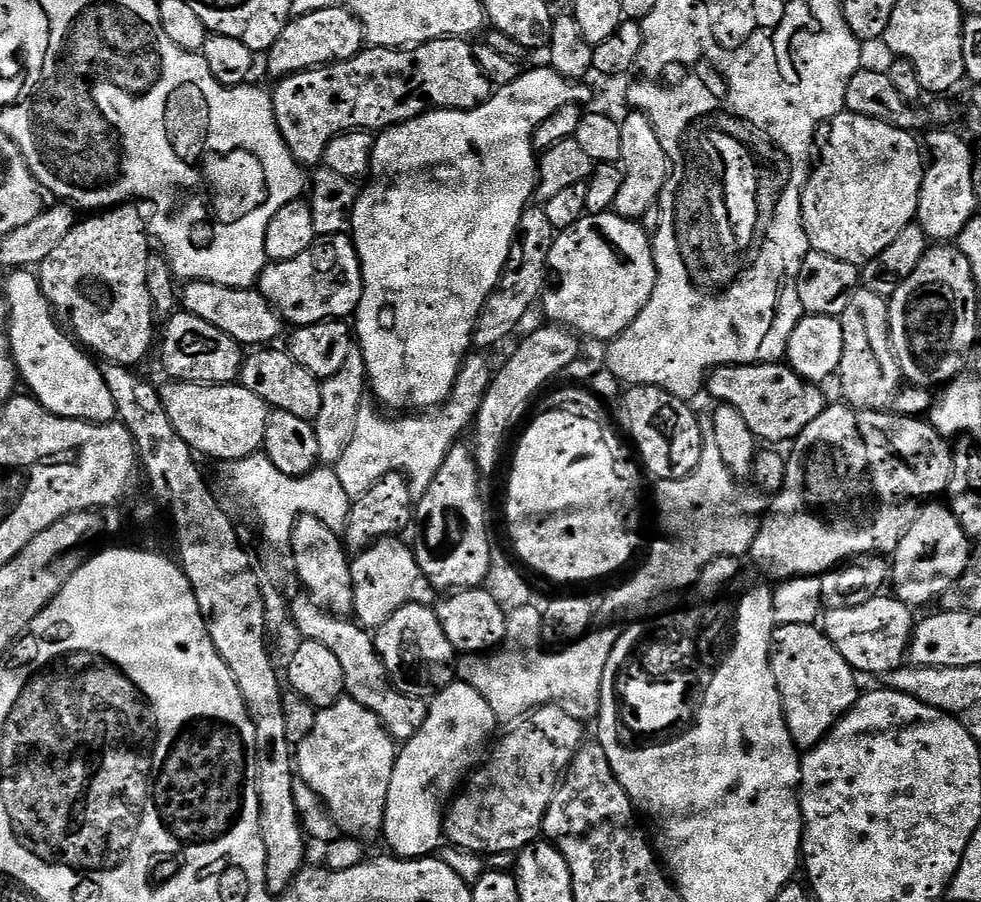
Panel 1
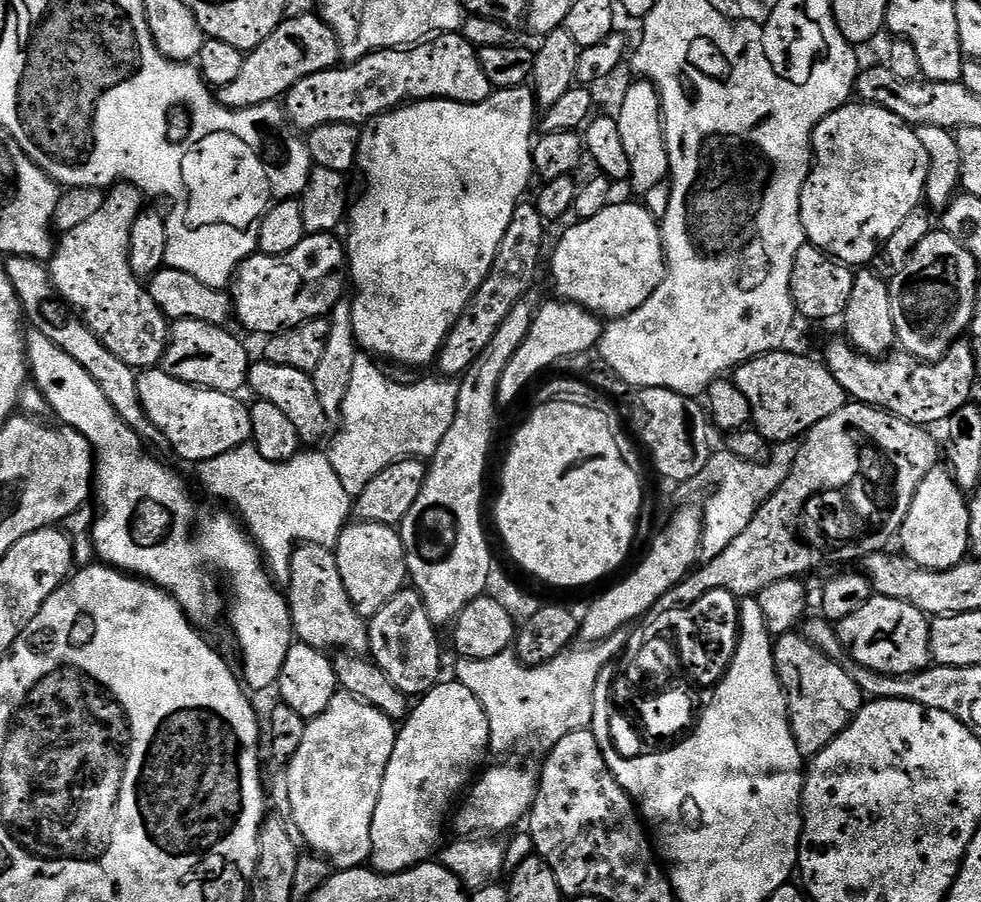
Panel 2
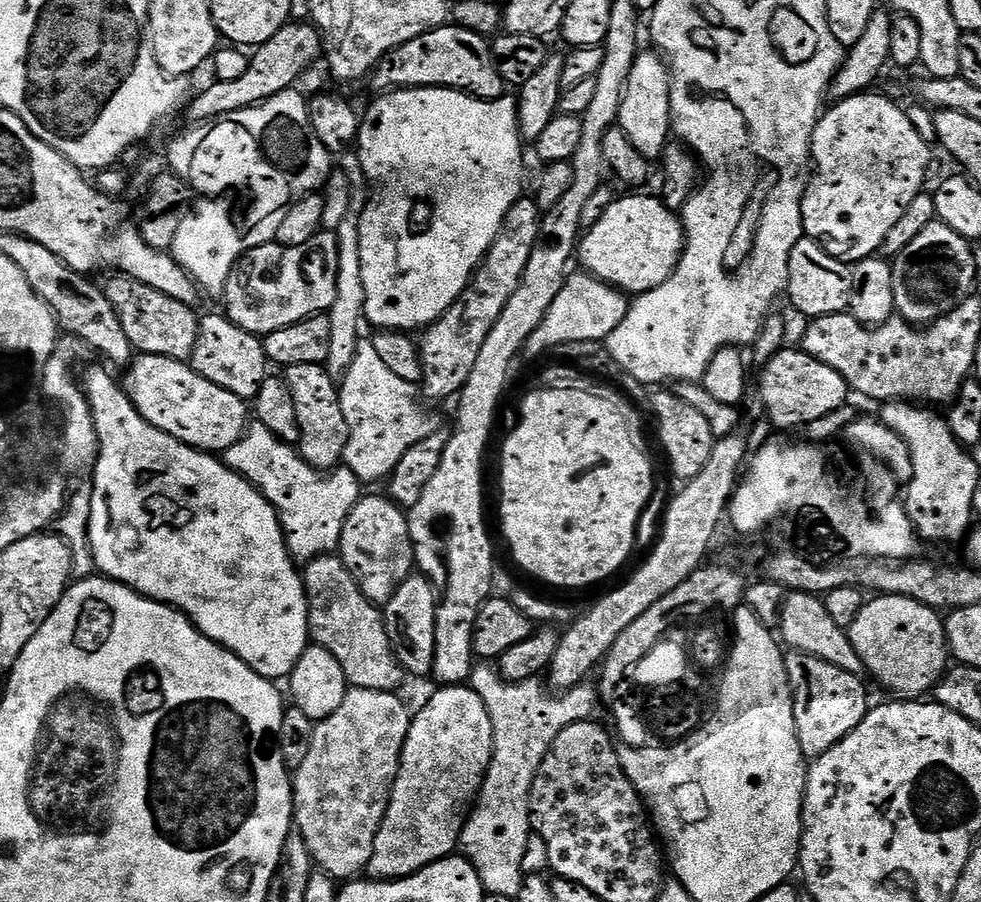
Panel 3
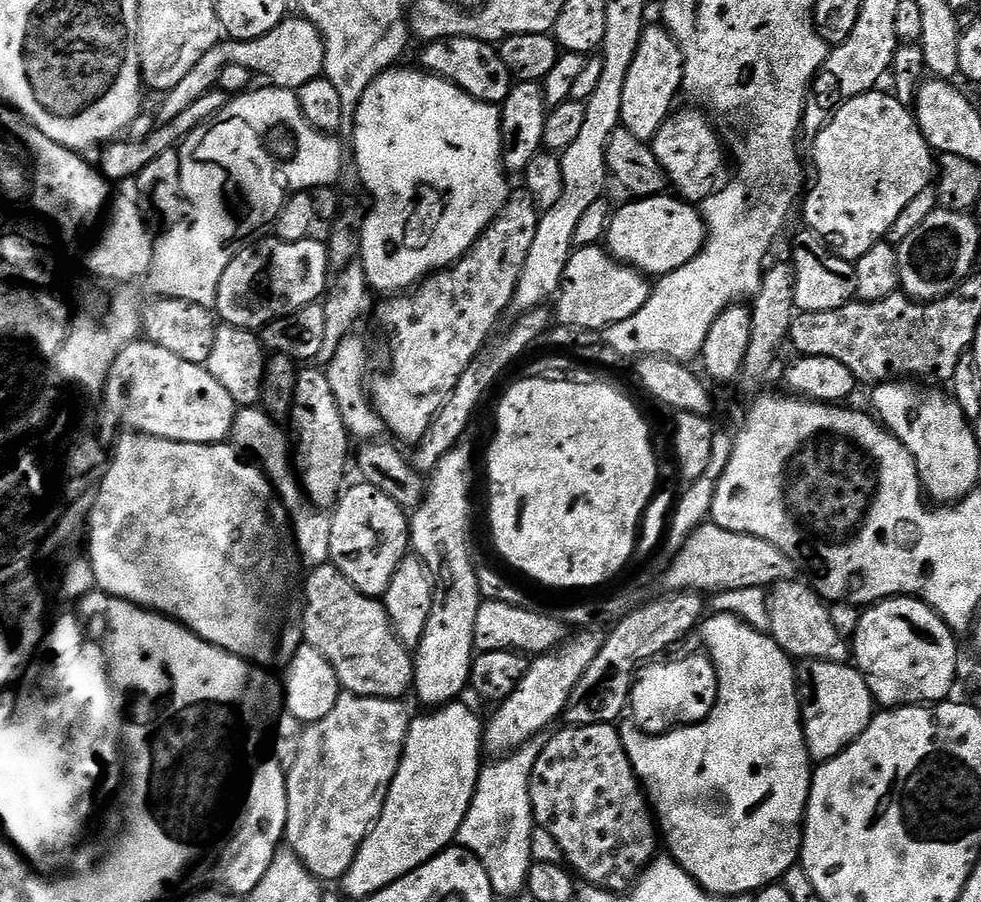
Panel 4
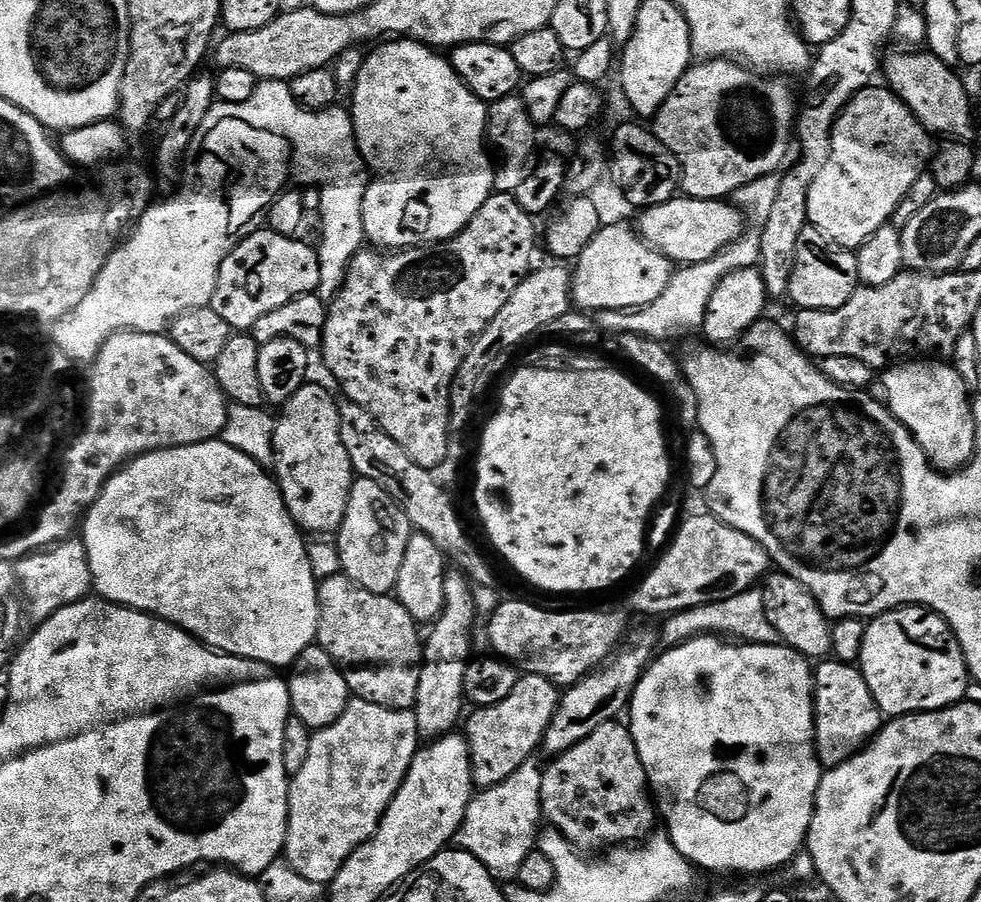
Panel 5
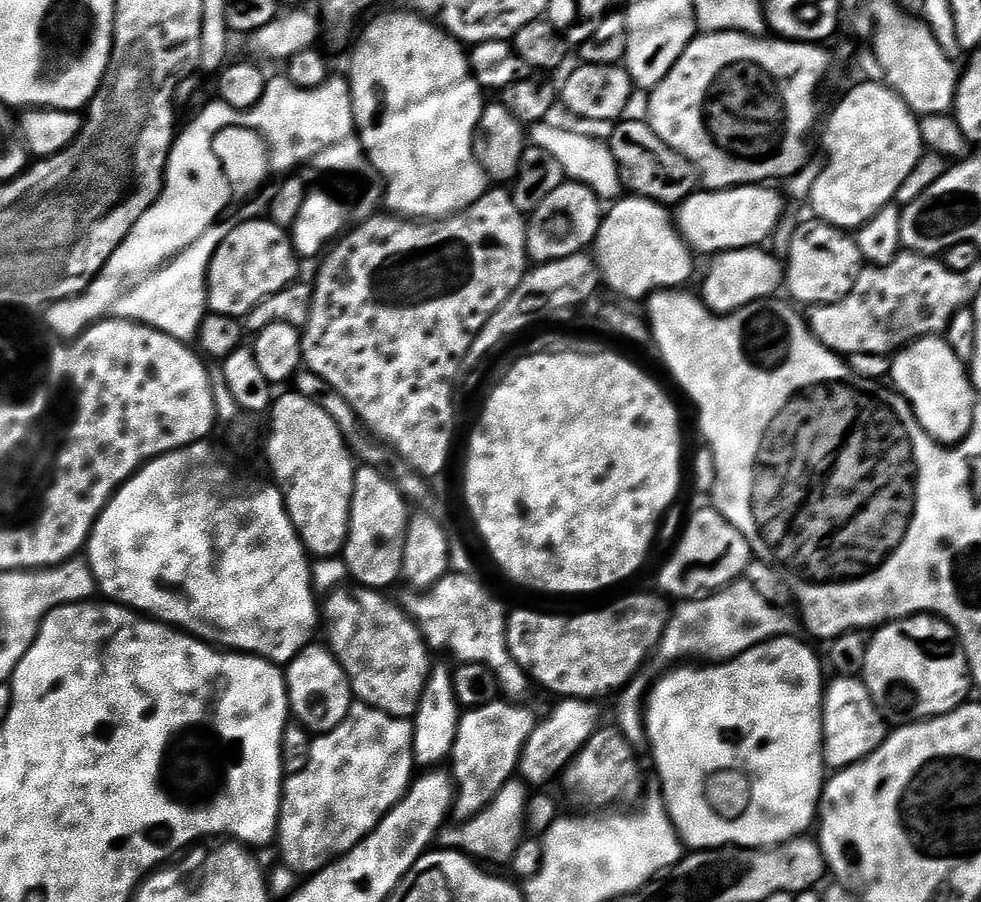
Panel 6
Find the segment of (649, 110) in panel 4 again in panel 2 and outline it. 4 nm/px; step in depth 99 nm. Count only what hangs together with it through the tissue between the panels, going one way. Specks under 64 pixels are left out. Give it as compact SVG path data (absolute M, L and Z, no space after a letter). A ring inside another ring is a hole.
M647 78L633 79L633 84L624 92L620 100L620 112L615 113L618 122L618 135L622 138L622 147L626 150L626 158L630 158L630 185L636 192L647 194L654 190L654 186L665 183L669 179L668 151L666 150L666 138L664 137L664 114L660 111L660 92L656 85Z

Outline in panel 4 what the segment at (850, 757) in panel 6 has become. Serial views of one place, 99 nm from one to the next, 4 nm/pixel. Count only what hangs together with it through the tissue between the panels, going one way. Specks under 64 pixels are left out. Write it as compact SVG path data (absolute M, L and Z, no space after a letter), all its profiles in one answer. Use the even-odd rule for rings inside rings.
M804 660L798 668L800 718L804 725L804 744L813 761L833 760L842 754L870 726L874 701L859 668L851 663Z

